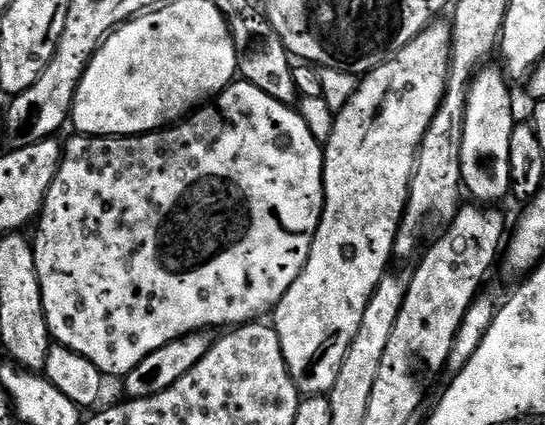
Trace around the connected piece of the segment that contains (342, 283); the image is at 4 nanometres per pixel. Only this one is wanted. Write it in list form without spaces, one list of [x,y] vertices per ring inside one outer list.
[[[436,19],[419,32],[417,39],[366,74],[356,84],[347,106],[335,114],[333,135],[323,145],[323,214],[309,259],[273,310],[273,327],[281,339],[289,375],[300,394],[330,394],[345,351],[349,351],[349,343],[353,343],[357,327],[361,327],[361,315],[365,315],[373,291],[388,272],[387,264],[393,261],[397,231],[411,194],[415,156],[443,98],[450,66],[451,26],[446,20]]]

